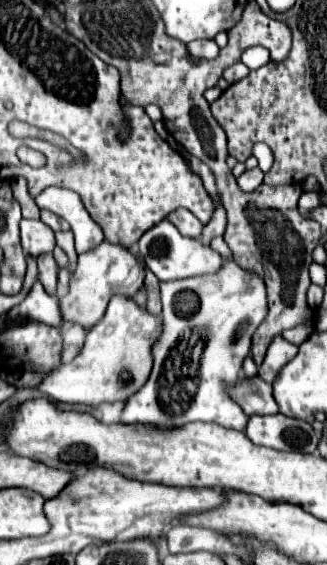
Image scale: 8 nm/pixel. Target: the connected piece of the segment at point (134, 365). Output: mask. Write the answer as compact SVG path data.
M113 296L103 320L87 332L83 350L67 364L45 374L35 386L45 398L63 404L101 406L105 402L125 402L139 392L153 368L151 348L163 332L163 318L149 314L133 298Z

